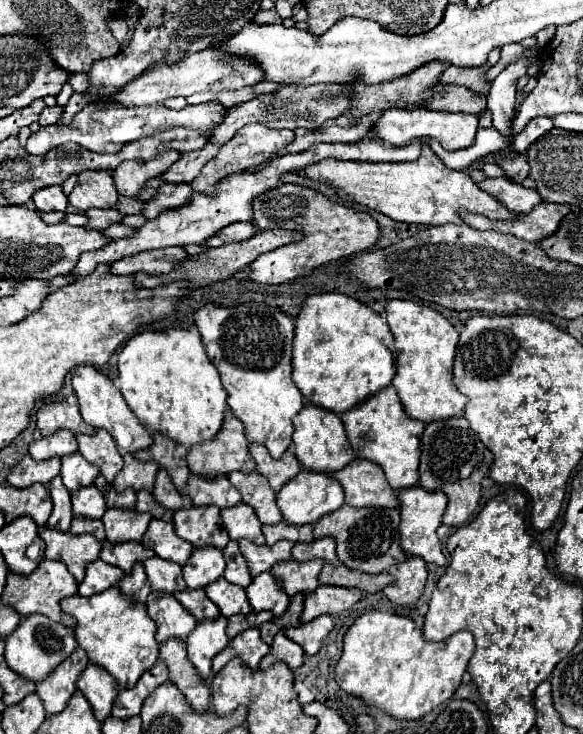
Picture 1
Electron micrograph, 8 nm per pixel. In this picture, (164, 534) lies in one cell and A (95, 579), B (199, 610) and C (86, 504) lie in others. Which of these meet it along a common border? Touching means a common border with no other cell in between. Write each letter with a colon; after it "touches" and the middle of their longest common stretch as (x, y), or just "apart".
A: apart
B: apart
C: apart

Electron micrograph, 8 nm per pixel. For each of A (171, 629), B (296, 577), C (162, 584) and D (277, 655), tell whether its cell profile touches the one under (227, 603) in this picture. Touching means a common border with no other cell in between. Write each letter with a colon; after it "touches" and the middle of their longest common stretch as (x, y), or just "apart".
A: apart
B: apart
C: apart
D: apart

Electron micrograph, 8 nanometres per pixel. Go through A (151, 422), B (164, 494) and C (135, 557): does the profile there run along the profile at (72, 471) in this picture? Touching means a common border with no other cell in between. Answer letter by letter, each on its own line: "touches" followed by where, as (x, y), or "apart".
A: apart
B: apart
C: apart

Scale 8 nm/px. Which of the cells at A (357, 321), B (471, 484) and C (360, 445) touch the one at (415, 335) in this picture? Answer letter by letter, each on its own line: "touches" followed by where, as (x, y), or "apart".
A: touches (393, 345)
B: touches (444, 420)
C: touches (403, 407)

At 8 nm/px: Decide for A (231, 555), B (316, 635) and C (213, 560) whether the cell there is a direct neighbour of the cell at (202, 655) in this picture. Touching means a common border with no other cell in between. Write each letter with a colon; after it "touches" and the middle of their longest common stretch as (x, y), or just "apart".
A: apart
B: apart
C: apart

